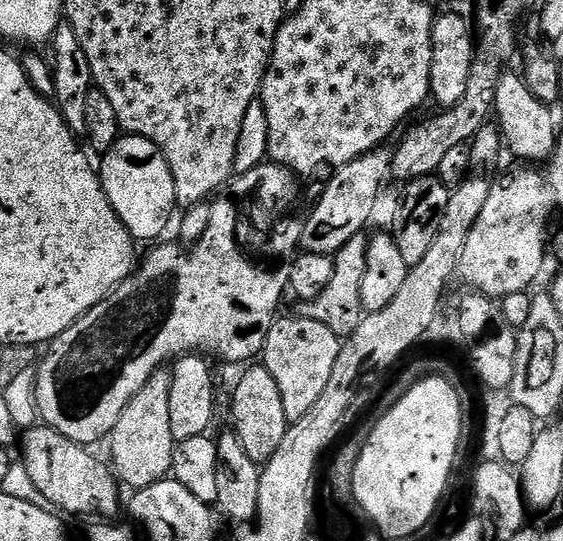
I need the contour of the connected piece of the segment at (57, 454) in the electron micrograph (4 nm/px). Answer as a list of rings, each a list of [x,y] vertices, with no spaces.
[[[37,425],[38,427],[30,427],[20,439],[22,445],[22,456],[20,462],[26,467],[28,476],[32,477],[32,482],[36,487],[41,488],[43,494],[46,495],[48,501],[55,508],[63,507],[70,515],[78,515],[82,511],[82,503],[91,503],[96,510],[99,511],[99,516],[112,517],[118,511],[118,490],[120,484],[111,468],[105,462],[102,463],[93,455],[93,450],[87,449],[83,444],[72,441],[68,437],[64,437],[54,427],[45,425]]]

